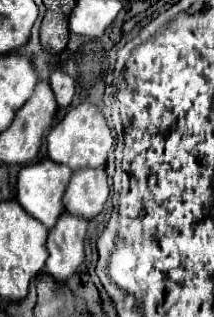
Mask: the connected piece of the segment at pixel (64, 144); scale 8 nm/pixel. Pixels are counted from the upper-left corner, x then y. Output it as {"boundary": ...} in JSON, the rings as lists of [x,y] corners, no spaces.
{"boundary":[[[82,102],[76,108],[72,108],[48,134],[48,156],[50,160],[64,164],[72,170],[78,168],[100,168],[106,164],[108,152],[114,146],[114,138],[110,134],[110,128],[106,124],[106,118],[102,116],[100,108],[92,102]]]}

